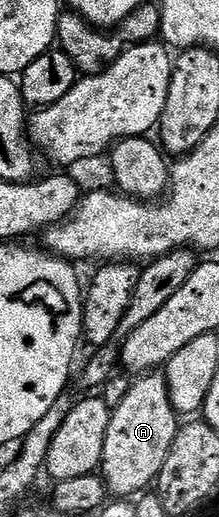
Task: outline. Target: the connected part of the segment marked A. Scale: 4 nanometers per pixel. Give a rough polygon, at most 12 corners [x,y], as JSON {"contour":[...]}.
{"contour":[[165,375],[110,413],[100,475],[118,498],[157,481],[180,429]]}

